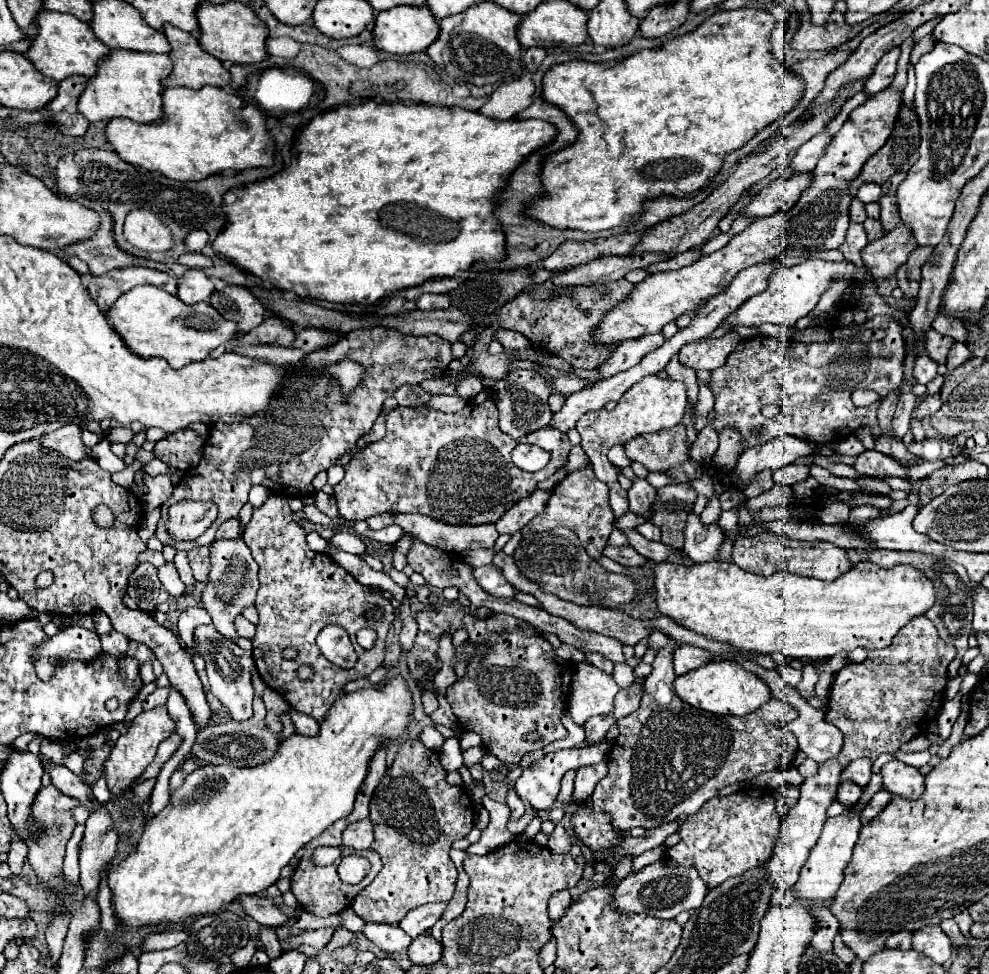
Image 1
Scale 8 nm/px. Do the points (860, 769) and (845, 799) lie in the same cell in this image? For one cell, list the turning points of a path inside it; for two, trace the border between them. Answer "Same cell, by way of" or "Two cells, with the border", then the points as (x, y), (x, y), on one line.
Two cells, with the border (841, 780), (848, 780), (854, 782), (856, 783), (856, 785), (859, 785), (863, 788)

